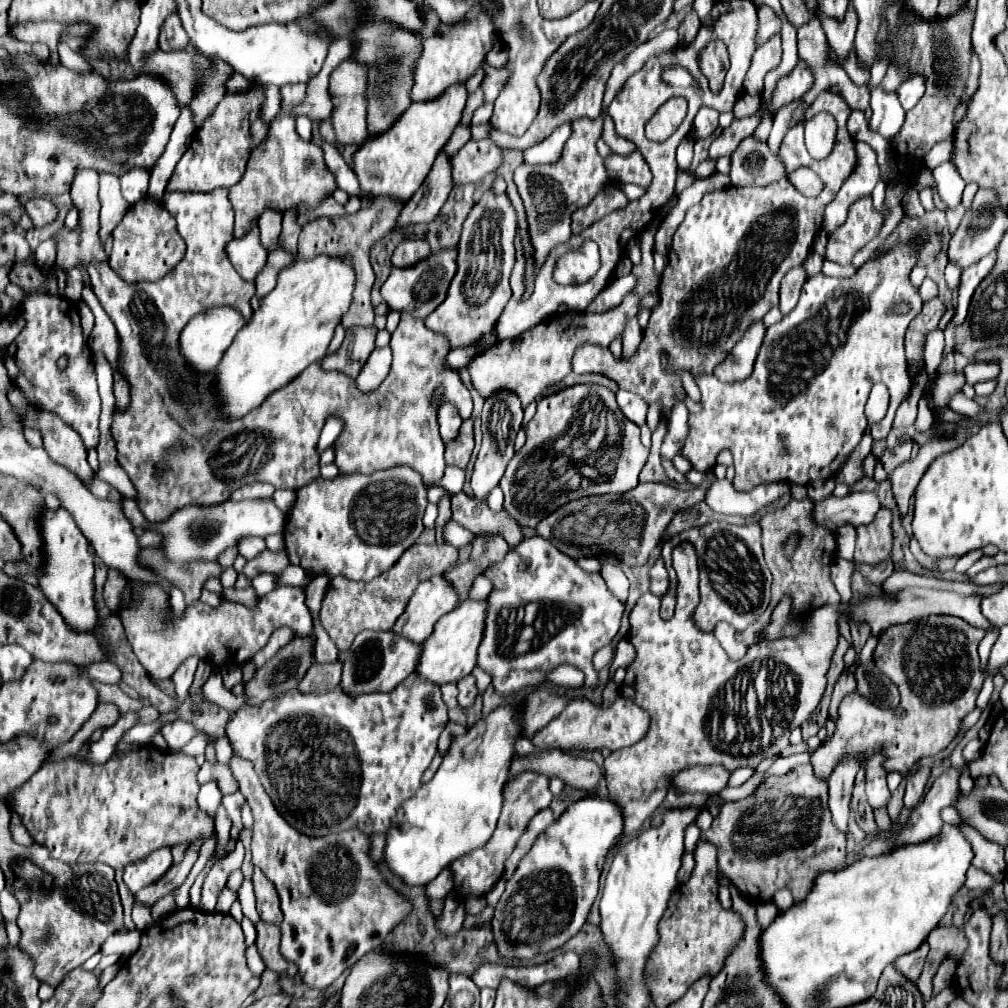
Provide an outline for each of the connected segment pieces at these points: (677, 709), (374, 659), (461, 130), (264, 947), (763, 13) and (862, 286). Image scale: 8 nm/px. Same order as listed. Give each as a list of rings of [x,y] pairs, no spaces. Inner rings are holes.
[[[683,542],[679,546],[675,546],[672,552],[672,566],[676,572],[678,578],[677,584],[677,610],[675,610],[675,616],[671,620],[661,620],[659,616],[660,610],[660,598],[657,596],[651,596],[651,592],[646,593],[637,600],[635,608],[631,610],[629,614],[629,622],[631,622],[631,630],[629,630],[629,642],[635,646],[635,652],[637,652],[637,658],[635,662],[627,668],[627,678],[621,686],[621,692],[623,696],[627,698],[633,698],[643,710],[649,712],[651,716],[651,728],[647,732],[647,736],[639,742],[639,744],[633,744],[631,748],[623,748],[619,752],[611,752],[605,762],[603,762],[603,772],[605,772],[605,784],[609,788],[609,794],[621,804],[623,808],[623,820],[625,820],[625,830],[623,830],[623,836],[629,836],[637,834],[641,831],[645,822],[651,817],[651,814],[663,804],[665,796],[667,796],[667,790],[671,788],[671,780],[677,772],[681,770],[687,770],[687,768],[693,768],[693,766],[709,766],[709,764],[723,764],[725,768],[731,768],[731,770],[737,770],[737,768],[743,768],[743,766],[757,766],[761,760],[765,758],[773,758],[777,754],[781,754],[787,746],[789,746],[789,734],[791,730],[795,730],[797,726],[801,726],[811,714],[813,710],[819,706],[821,698],[823,698],[823,692],[825,692],[825,686],[827,686],[827,670],[831,666],[831,656],[837,648],[837,642],[839,642],[839,612],[847,614],[849,620],[853,622],[867,622],[873,630],[873,636],[879,636],[881,632],[885,632],[889,626],[897,626],[897,624],[907,624],[907,622],[913,622],[917,618],[923,618],[923,616],[931,616],[931,614],[951,614],[951,616],[957,616],[957,618],[963,618],[967,624],[975,626],[975,628],[981,628],[981,630],[989,630],[991,628],[991,622],[985,620],[985,616],[979,612],[979,596],[961,596],[961,594],[955,594],[955,592],[941,592],[941,590],[925,590],[925,588],[903,588],[903,590],[897,590],[893,594],[889,592],[883,592],[879,596],[871,596],[871,598],[865,598],[861,604],[855,604],[855,606],[849,606],[849,604],[839,604],[839,606],[819,606],[817,610],[813,610],[807,618],[805,618],[805,626],[803,630],[793,636],[793,638],[779,638],[779,640],[769,640],[769,642],[761,642],[761,644],[755,644],[747,650],[747,654],[741,658],[741,660],[731,660],[727,656],[727,652],[721,648],[719,640],[709,634],[709,632],[701,632],[699,628],[695,628],[695,622],[693,622],[693,612],[699,604],[699,568],[697,568],[697,556],[695,556],[695,548],[691,548],[691,544]],[[929,598],[939,598],[939,604],[929,604]],[[761,670],[761,686],[757,688],[755,686],[755,678],[757,678],[757,672]]]
[[[363,630],[353,646],[349,648],[347,656],[343,656],[343,690],[351,694],[363,692],[389,692],[397,684],[401,684],[409,674],[415,672],[419,658],[421,658],[421,644],[415,644],[395,632],[377,632],[377,630]]]
[[[459,124],[457,128],[455,128],[455,132],[451,134],[451,138],[449,138],[449,144],[443,148],[449,156],[453,156],[461,146],[465,146],[467,144],[467,140],[471,140],[471,132],[469,132],[469,126],[463,126],[463,124]]]
[[[259,920],[255,924],[257,930],[257,940],[255,946],[259,948],[259,954],[263,956],[265,964],[269,970],[277,972],[277,974],[285,974],[285,976],[293,976],[297,972],[295,964],[291,964],[289,960],[285,960],[279,954],[279,926],[275,924],[265,924],[263,920]]]
[[[759,4],[757,6],[757,20],[759,20],[759,24],[757,24],[757,38],[755,38],[755,42],[757,42],[757,48],[759,48],[771,36],[781,32],[781,18],[769,6]]]
[[[921,230],[917,244],[897,244],[889,248],[883,256],[863,264],[851,278],[827,278],[823,274],[807,278],[795,310],[783,316],[779,324],[767,328],[767,336],[759,350],[755,370],[747,380],[723,384],[711,374],[697,376],[695,384],[701,390],[703,410],[699,414],[689,414],[689,432],[681,446],[681,456],[691,462],[691,468],[697,472],[707,472],[715,466],[717,454],[721,450],[729,450],[735,460],[737,490],[751,490],[757,484],[767,482],[811,484],[817,478],[833,478],[849,452],[855,448],[857,442],[861,442],[865,430],[869,428],[865,402],[873,384],[877,382],[883,382],[891,394],[887,416],[881,422],[873,424],[873,442],[885,440],[891,432],[899,404],[907,400],[911,390],[903,338],[909,322],[921,312],[923,300],[917,288],[909,282],[909,274],[917,264],[917,254],[927,238],[927,230]],[[899,302],[909,302],[911,312],[905,316],[891,314],[891,308]]]

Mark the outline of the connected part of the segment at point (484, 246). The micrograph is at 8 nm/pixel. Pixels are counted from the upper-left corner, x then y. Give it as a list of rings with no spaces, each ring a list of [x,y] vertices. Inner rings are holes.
[[[487,190],[481,200],[473,206],[469,218],[463,224],[463,234],[459,240],[459,268],[451,288],[447,292],[447,300],[425,318],[425,326],[435,334],[443,334],[449,340],[449,348],[461,348],[477,344],[485,334],[489,334],[503,308],[511,298],[509,274],[515,264],[515,210],[505,194],[497,196]]]

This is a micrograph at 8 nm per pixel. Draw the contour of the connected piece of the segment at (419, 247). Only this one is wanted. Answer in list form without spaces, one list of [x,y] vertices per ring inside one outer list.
[[[403,240],[395,252],[393,252],[393,266],[407,268],[411,264],[417,264],[419,260],[425,260],[431,254],[429,244],[425,240]]]

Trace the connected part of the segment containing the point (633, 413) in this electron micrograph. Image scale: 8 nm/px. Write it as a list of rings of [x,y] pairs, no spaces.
[[[617,392],[617,404],[621,408],[621,412],[625,414],[627,420],[631,420],[637,426],[645,424],[645,416],[647,416],[647,402],[641,396],[635,396],[633,392]]]

